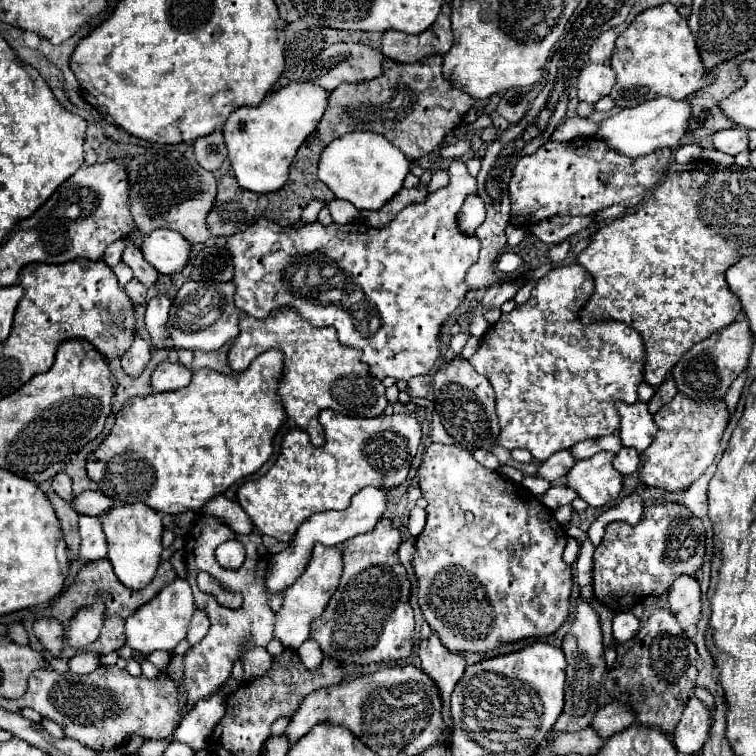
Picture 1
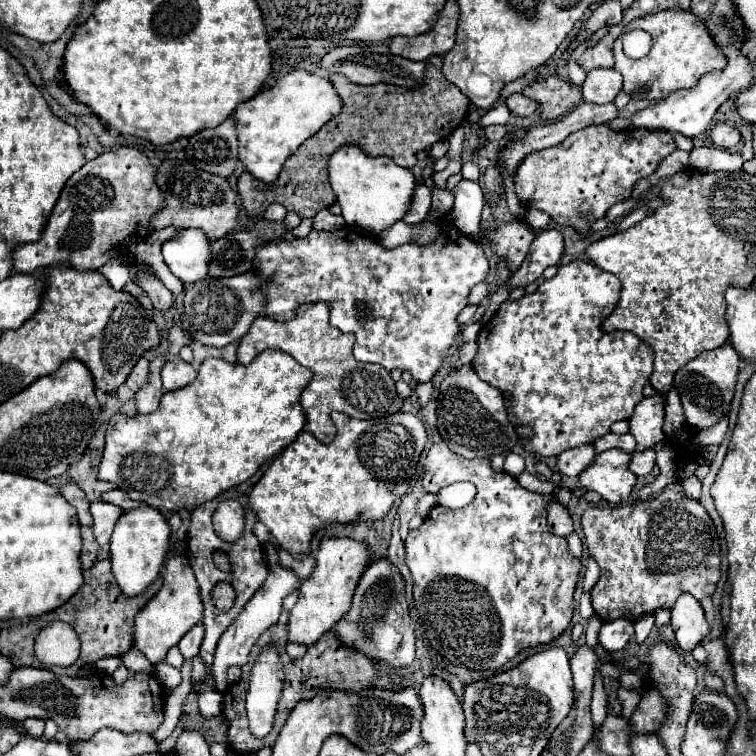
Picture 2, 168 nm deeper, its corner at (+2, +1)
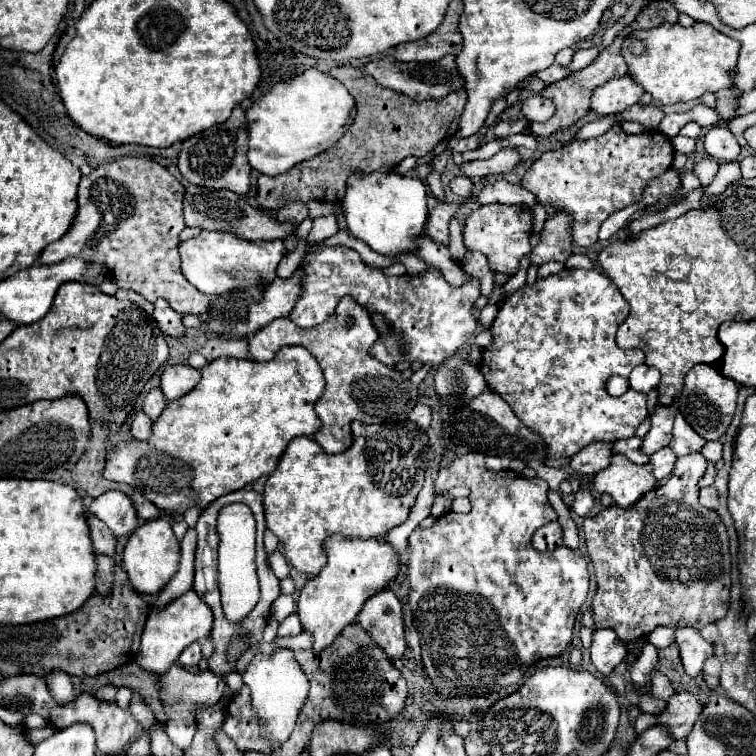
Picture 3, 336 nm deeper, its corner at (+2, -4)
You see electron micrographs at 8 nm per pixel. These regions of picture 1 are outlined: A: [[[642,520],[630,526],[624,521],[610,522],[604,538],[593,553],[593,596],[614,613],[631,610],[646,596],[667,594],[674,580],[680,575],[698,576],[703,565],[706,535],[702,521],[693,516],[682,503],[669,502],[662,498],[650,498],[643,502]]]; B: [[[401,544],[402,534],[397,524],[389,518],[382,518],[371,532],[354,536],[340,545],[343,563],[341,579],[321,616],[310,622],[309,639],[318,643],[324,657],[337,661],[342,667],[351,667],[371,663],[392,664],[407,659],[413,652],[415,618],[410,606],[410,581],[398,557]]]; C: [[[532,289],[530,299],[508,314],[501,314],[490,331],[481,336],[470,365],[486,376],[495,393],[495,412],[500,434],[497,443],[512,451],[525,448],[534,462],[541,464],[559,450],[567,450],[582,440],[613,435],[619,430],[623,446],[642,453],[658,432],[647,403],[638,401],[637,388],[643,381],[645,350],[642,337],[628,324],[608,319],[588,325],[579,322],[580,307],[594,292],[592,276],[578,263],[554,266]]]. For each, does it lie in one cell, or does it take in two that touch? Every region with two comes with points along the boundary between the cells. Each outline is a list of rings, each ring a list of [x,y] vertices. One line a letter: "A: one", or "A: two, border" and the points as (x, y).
A: one
B: one
C: two, border (637, 401), (632, 403), (618, 401), (614, 405), (619, 417), (619, 429)

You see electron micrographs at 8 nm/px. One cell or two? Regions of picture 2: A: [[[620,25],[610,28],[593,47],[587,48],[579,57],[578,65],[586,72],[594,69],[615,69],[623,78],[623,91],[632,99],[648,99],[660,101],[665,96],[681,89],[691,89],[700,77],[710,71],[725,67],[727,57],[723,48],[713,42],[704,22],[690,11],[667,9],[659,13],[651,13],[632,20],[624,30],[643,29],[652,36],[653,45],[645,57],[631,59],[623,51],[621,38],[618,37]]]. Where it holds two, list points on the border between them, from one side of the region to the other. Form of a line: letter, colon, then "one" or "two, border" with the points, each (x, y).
A: two, border (616, 40), (612, 46), (613, 67)

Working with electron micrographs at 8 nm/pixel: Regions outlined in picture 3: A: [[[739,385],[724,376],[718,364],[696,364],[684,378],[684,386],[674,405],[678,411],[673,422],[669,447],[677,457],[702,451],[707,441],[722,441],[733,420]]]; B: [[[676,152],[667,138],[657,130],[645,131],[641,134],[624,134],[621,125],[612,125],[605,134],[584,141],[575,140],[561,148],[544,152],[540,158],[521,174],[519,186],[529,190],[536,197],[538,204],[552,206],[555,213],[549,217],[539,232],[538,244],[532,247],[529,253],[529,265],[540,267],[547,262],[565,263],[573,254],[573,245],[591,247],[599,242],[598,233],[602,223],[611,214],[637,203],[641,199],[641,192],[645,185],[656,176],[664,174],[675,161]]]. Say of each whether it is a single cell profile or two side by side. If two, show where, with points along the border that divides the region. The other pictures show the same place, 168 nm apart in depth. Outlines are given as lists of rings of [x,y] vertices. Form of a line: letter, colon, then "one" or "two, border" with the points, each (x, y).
A: two, border (678, 409), (685, 421), (707, 440)
B: two, border (555, 211), (563, 211), (570, 219), (570, 234), (574, 243)

